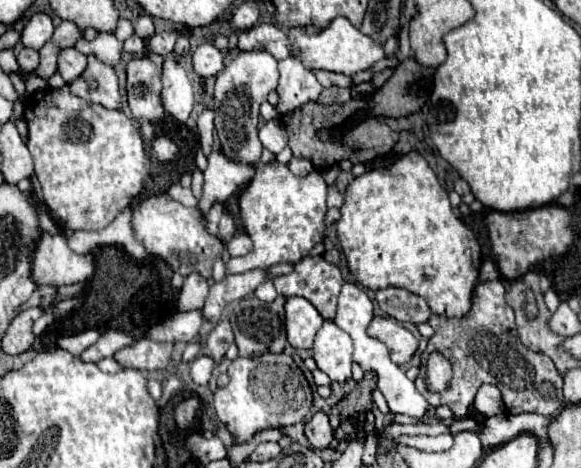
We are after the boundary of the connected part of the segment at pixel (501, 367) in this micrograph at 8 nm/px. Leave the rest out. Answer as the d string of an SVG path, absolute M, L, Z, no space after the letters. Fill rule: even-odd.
M482 281L476 285L474 305L460 321L440 315L432 315L428 321L434 327L426 350L421 354L421 367L414 381L417 390L428 399L432 407L448 406L454 413L454 419L464 419L468 407L474 401L474 395L482 383L494 383L504 397L508 413L538 413L554 415L562 403L562 377L558 375L554 363L542 355L532 353L522 345L516 335L514 311L504 299L504 285L500 281ZM430 353L444 353L454 367L452 385L448 391L430 393L426 391L426 363Z

